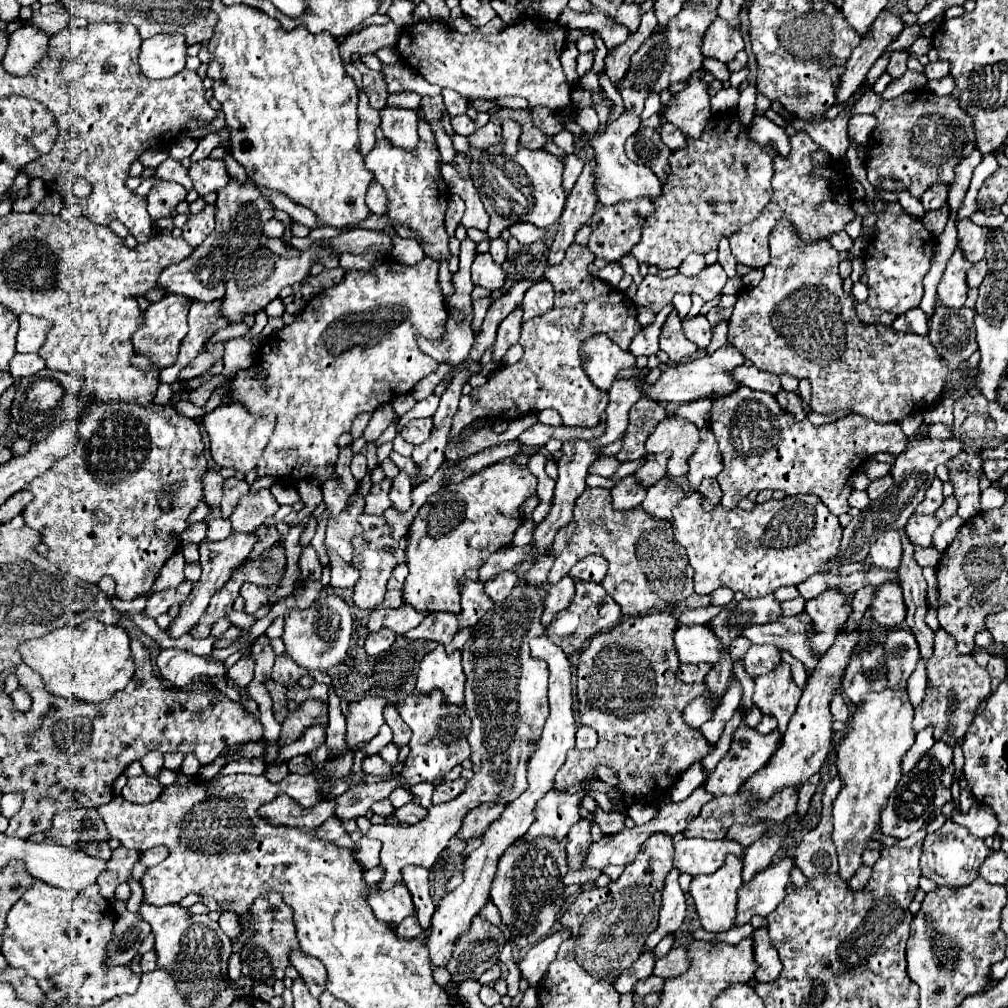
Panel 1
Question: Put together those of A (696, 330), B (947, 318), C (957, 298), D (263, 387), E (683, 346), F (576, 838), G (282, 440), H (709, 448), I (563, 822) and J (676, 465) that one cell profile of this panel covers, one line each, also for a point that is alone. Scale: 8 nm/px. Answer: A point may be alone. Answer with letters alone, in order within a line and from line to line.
A
B
C
D G
E
F
H
I
J

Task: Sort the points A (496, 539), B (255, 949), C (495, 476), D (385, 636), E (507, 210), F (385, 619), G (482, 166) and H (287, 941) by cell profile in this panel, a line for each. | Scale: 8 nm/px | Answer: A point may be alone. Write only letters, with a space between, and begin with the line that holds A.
A C
B H
D
E G
F

